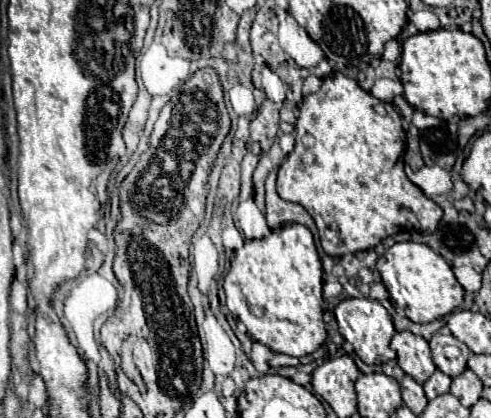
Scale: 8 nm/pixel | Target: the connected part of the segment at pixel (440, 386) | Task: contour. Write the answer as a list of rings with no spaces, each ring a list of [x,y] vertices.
[[[435,370],[435,374],[433,374],[425,384],[423,384],[425,394],[427,394],[429,400],[437,398],[439,394],[449,392],[449,386],[451,386],[451,378],[449,378],[447,374],[443,374],[441,370]]]

